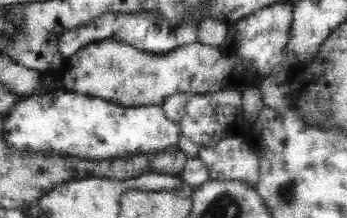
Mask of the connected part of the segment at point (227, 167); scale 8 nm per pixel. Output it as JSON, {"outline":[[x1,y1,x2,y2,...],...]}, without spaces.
{"outline":[[240,134,224,138,215,145,197,145,199,157,208,167,210,180,240,180,255,188,259,180,259,160]]}

